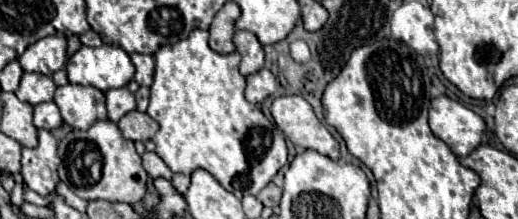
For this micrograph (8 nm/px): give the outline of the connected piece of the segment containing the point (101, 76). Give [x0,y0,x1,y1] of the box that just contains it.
[67,45,135,91]

